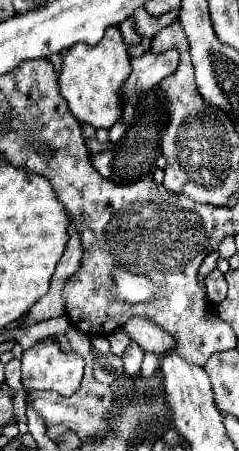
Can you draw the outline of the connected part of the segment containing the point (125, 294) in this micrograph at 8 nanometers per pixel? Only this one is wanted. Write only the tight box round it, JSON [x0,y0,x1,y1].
[114,269,158,303]

